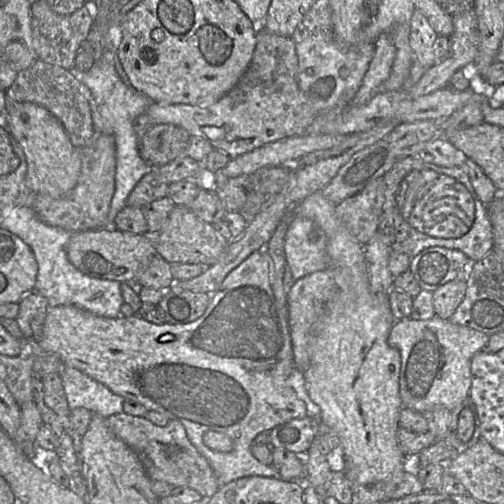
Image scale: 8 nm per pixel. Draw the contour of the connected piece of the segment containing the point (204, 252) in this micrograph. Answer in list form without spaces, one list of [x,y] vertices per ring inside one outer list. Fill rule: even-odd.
[[[176,205],[161,228],[155,247],[157,253],[171,264],[198,263],[208,267],[222,257],[228,243],[212,224],[199,219],[189,206]]]

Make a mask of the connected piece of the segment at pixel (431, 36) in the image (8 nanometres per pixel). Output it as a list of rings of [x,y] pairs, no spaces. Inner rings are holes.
[[[415,9],[411,17],[409,43],[414,61],[426,69],[436,64],[435,42],[437,37],[438,34],[431,27],[427,18]]]

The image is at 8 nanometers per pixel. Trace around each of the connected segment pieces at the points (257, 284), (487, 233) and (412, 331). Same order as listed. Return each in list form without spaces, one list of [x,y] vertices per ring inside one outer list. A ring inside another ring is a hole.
[[[261,247],[252,252],[236,268],[230,271],[219,288],[211,294],[210,298],[210,303],[204,314],[197,320],[187,324],[171,324],[167,322],[155,324],[136,314],[130,317],[122,315],[115,318],[102,317],[74,305],[49,307],[38,346],[43,352],[56,355],[64,365],[78,369],[90,378],[102,383],[113,393],[123,397],[125,400],[136,401],[147,408],[147,410],[159,412],[170,420],[181,422],[190,442],[210,463],[220,486],[247,476],[280,477],[272,464],[265,465],[252,455],[250,447],[253,444],[253,439],[261,432],[269,432],[277,425],[292,419],[303,418],[309,414],[306,403],[297,397],[290,384],[290,375],[295,368],[290,327],[288,319],[279,309],[272,290],[271,260],[266,248]],[[207,431],[219,431],[228,435],[233,441],[233,449],[229,452],[220,452],[206,446],[202,438]]]
[[[407,156],[397,159],[383,179],[379,230],[388,238],[391,251],[402,252],[412,258],[424,249],[440,246],[459,250],[474,263],[493,249],[493,227],[486,204],[476,195],[463,167],[442,167],[417,156]]]
[[[438,316],[427,320],[415,320],[410,317],[396,320],[391,327],[387,342],[400,353],[399,393],[403,406],[422,414],[437,407],[451,411],[458,406],[470,393],[472,358],[484,349],[488,340],[489,336],[481,331],[457,325],[450,319]]]

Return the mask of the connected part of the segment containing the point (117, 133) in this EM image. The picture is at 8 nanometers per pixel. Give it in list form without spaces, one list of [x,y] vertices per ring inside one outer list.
[[[104,50],[102,57],[96,60],[88,71],[82,72],[76,68],[68,70],[78,81],[88,87],[93,96],[93,123],[97,133],[108,134],[114,138],[115,142],[115,192],[106,222],[101,228],[114,228],[115,217],[127,206],[129,194],[141,178],[152,168],[140,156],[139,137],[132,125],[136,117],[146,112],[151,101],[132,86],[123,83],[114,67],[115,54],[111,53],[110,50]]]

